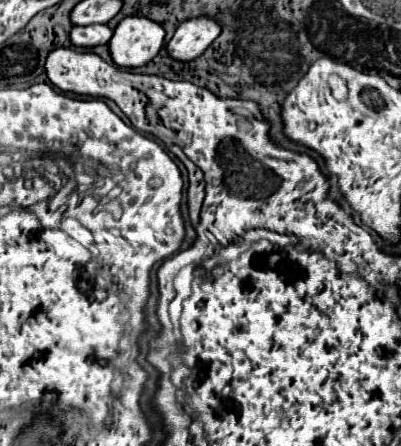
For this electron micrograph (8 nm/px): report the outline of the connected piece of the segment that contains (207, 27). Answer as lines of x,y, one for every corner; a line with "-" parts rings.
203,16
203,20
187,20
187,24
181,24
175,30
173,38
165,44
165,50
173,60
189,62
199,58
219,34
219,24
207,20
207,16

